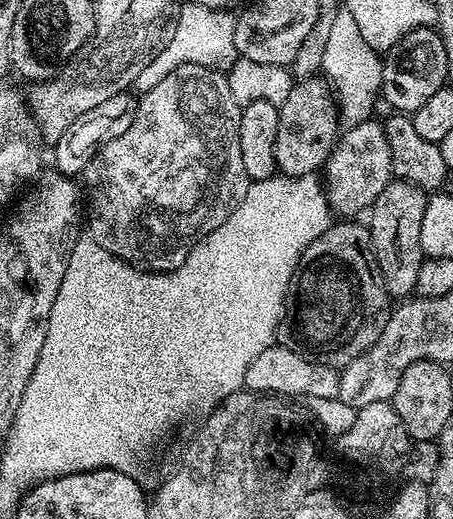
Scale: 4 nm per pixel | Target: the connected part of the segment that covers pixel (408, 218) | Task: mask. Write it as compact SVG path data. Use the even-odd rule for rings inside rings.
M390 181L387 189L379 193L367 215L369 235L373 238L373 252L383 277L383 285L390 297L397 301L412 296L417 290L417 278L423 262L419 232L423 229L426 198L426 192L420 191L415 185Z

